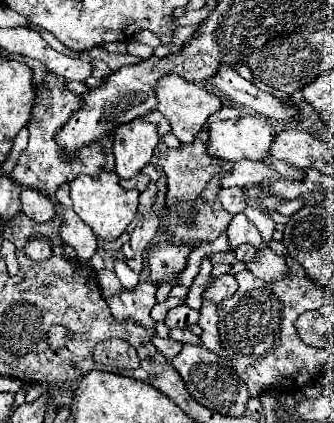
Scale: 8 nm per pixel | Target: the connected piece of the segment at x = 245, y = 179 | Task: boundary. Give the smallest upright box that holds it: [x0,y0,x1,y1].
[220,159,304,187]

